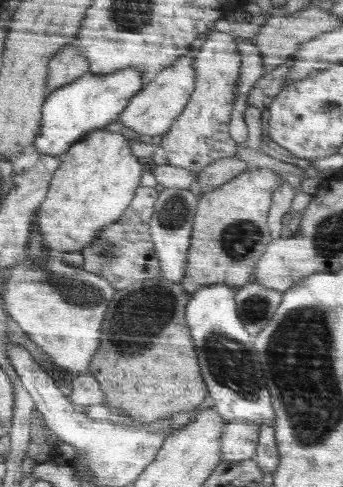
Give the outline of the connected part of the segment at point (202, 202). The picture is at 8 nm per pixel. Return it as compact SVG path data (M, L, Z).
M250 167L241 175L235 176L229 183L222 184L212 191L203 192L199 199L198 214L195 215L194 235L185 269L182 288L193 293L203 286L225 284L233 289L243 287L253 276L255 264L265 246L269 246L269 204L273 204L274 192L278 190L283 177L271 168Z

